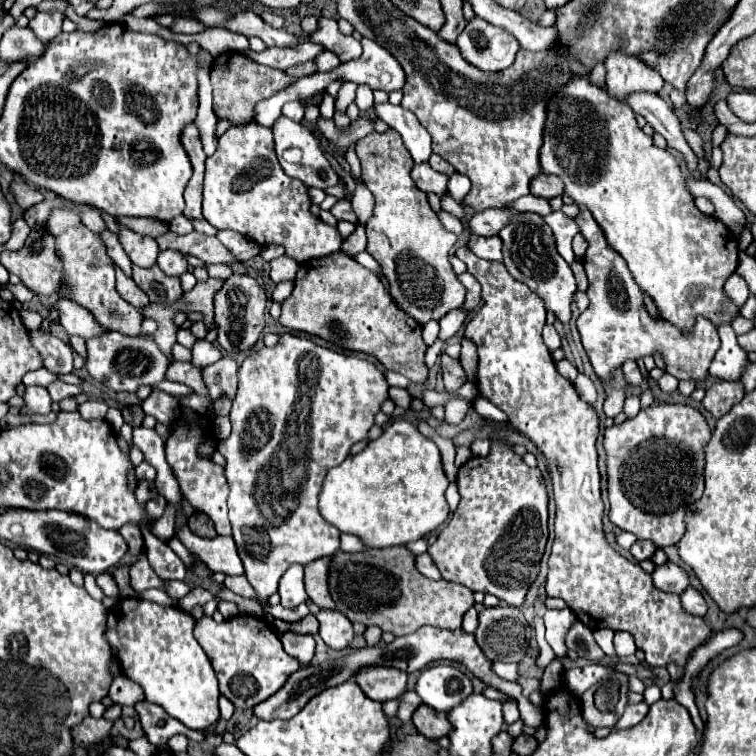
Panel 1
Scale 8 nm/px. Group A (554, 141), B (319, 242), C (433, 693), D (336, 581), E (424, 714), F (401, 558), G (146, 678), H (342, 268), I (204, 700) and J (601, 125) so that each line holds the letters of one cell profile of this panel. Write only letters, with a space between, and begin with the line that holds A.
A J
B
C
D F
E
G I
H

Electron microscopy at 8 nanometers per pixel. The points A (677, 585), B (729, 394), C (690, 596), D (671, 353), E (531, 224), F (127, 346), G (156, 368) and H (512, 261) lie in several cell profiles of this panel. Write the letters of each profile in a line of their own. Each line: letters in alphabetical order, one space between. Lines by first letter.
A
B
C
D
E H
F G

